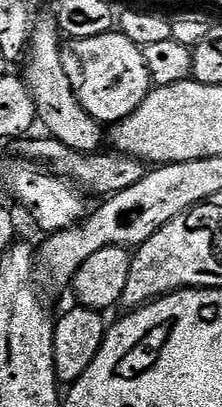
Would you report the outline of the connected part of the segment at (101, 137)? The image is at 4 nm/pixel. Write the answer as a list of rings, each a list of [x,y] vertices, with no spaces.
[[[33,25],[30,31],[30,58],[32,54],[32,66],[28,66],[22,71],[24,83],[28,86],[30,96],[34,100],[34,108],[39,125],[45,126],[47,133],[53,138],[57,138],[62,144],[66,144],[72,150],[77,150],[79,154],[99,154],[101,153],[103,144],[106,142],[106,130],[101,123],[96,121],[94,116],[90,116],[86,112],[86,108],[82,108],[82,104],[76,96],[74,90],[70,88],[70,80],[66,77],[66,68],[62,68],[62,56],[60,48],[62,45],[62,35],[55,25],[40,26]]]

